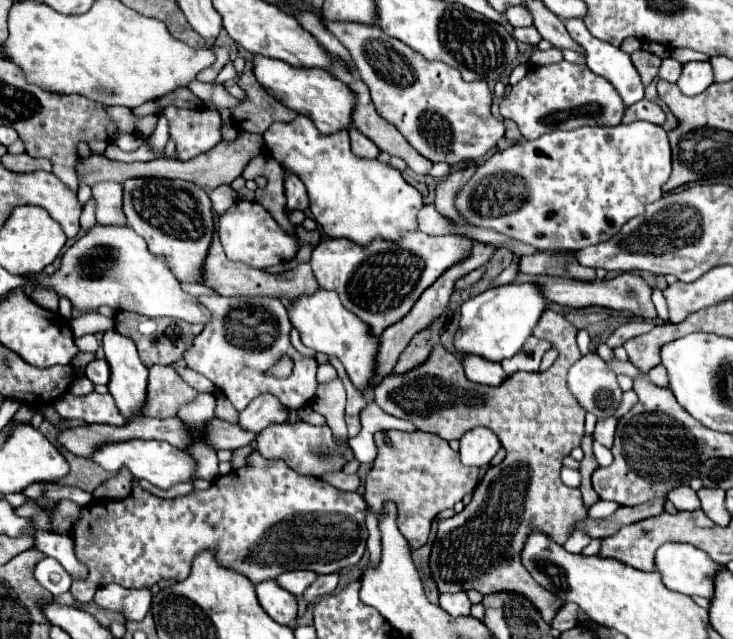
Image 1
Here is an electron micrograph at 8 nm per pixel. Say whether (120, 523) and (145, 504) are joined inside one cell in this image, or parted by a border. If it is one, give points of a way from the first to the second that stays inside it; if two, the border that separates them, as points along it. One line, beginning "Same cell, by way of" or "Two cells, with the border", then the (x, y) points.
Same cell, by way of (141, 528)

